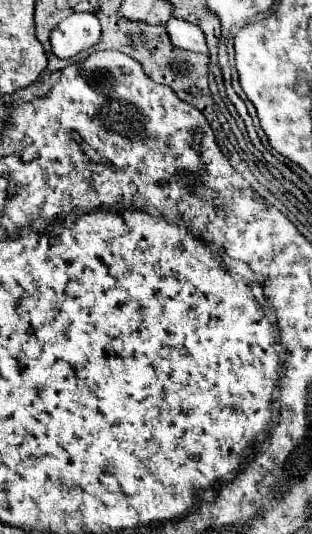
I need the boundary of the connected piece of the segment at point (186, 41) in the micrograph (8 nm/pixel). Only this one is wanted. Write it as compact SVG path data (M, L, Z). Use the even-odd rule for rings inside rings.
M174 17L166 23L166 31L170 35L170 41L176 47L186 49L186 51L196 51L196 53L208 53L206 37L198 25Z

